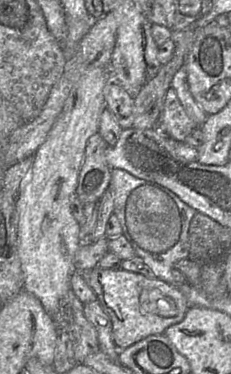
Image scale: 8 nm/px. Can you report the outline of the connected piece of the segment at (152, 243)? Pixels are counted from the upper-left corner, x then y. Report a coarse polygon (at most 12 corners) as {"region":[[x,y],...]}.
{"region":[[111,169],[113,214],[135,256],[173,285],[197,211]]}

